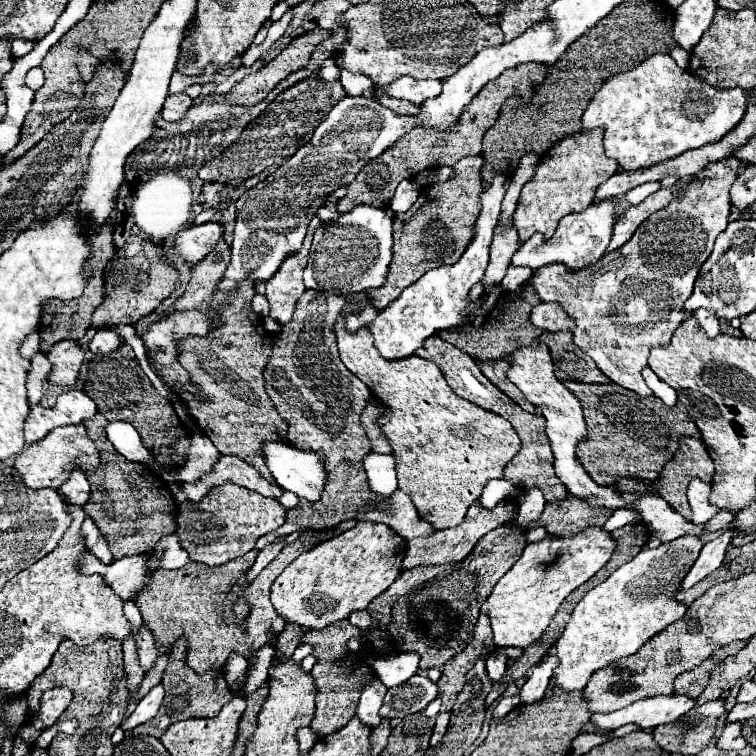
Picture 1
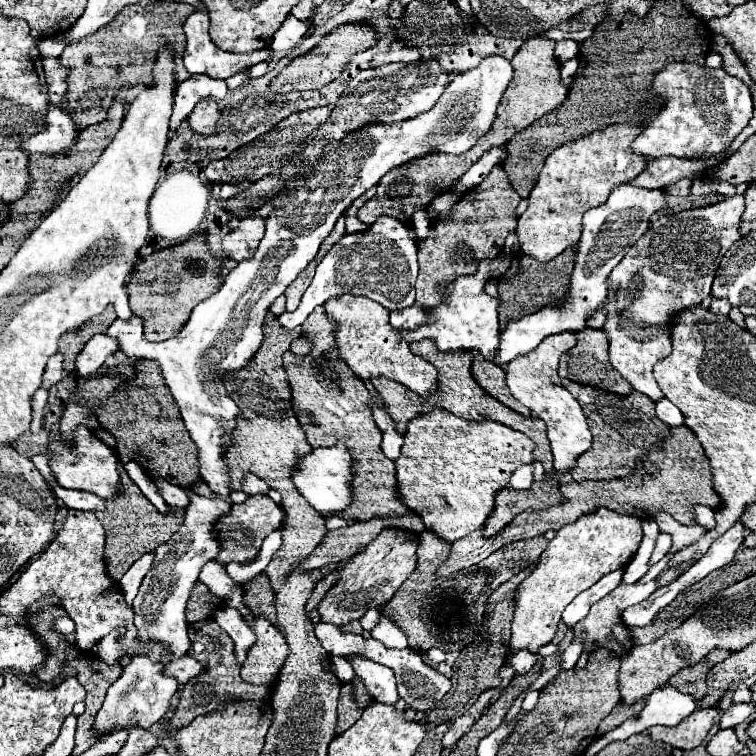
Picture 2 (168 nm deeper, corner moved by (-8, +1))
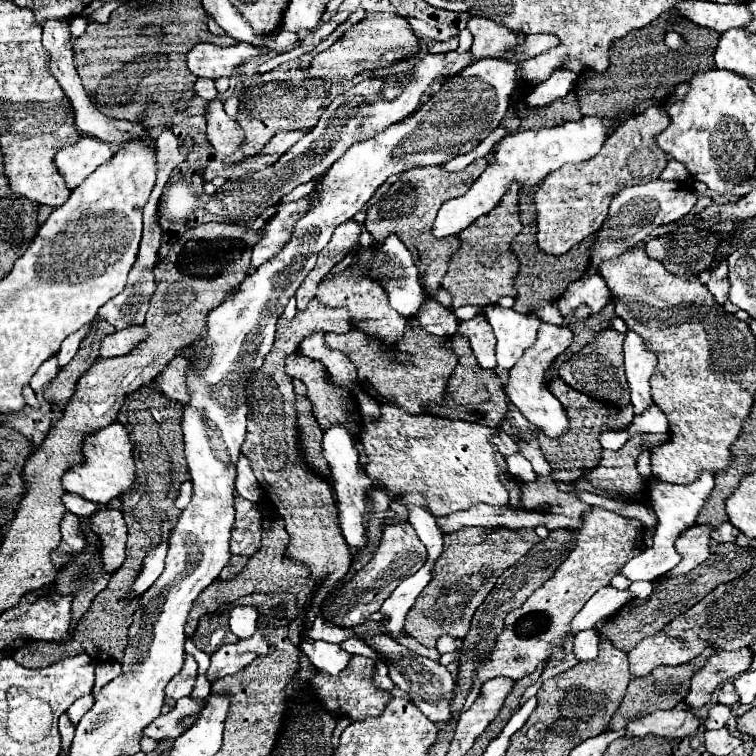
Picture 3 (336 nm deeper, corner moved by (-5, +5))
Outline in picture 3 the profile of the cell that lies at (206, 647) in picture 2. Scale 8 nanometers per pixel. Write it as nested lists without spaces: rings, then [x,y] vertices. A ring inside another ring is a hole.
[[[203,615],[199,619],[197,631],[191,635],[191,639],[193,639],[195,647],[201,649],[201,651],[205,651],[207,655],[215,653],[225,643],[239,641],[237,637],[231,635],[225,615]]]

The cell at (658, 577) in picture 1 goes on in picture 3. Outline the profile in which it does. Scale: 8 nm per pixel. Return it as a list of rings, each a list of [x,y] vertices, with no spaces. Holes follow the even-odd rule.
[[[633,581],[629,591],[635,599],[645,599],[651,595],[651,589],[653,589],[653,583],[651,581]]]

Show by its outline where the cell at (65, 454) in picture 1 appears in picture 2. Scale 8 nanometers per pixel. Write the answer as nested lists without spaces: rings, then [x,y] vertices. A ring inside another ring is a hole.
[[[88,427],[76,429],[74,449],[68,449],[64,443],[60,443],[60,439],[56,435],[54,441],[38,447],[36,451],[50,451],[50,469],[52,469],[58,485],[62,485],[66,489],[90,491],[106,501],[112,501],[114,497],[118,497],[118,491],[122,487],[120,477],[118,477],[118,455],[112,447],[108,447],[104,441],[100,441]]]

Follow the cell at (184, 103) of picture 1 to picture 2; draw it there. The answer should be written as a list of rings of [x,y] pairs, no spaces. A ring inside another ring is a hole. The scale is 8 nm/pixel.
[[[202,99],[202,101],[198,101],[196,109],[188,117],[190,127],[196,133],[200,133],[202,137],[210,137],[210,135],[216,133],[218,119],[220,119],[220,107],[218,107],[218,103],[214,99]]]

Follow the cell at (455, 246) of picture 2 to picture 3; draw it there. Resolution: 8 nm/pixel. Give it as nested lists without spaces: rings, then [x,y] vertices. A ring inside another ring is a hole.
[[[513,181],[493,211],[481,215],[477,221],[473,221],[467,229],[463,229],[457,235],[461,247],[451,255],[447,273],[441,281],[441,287],[453,295],[453,307],[461,307],[461,305],[487,307],[493,305],[503,295],[515,297],[513,277],[519,265],[517,259],[509,253],[509,249],[513,237],[523,229],[519,221],[517,193],[519,193],[519,185],[517,181]]]

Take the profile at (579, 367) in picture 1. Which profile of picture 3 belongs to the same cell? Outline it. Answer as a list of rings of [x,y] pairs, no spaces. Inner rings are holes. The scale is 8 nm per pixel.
[[[615,329],[599,331],[597,337],[589,345],[585,345],[579,353],[571,355],[571,359],[561,363],[559,377],[567,385],[571,385],[573,389],[579,389],[593,399],[613,403],[613,405],[629,403],[629,387],[627,387],[627,381],[625,381],[623,357],[621,357],[621,341],[623,339],[625,339],[625,335],[617,333]]]

